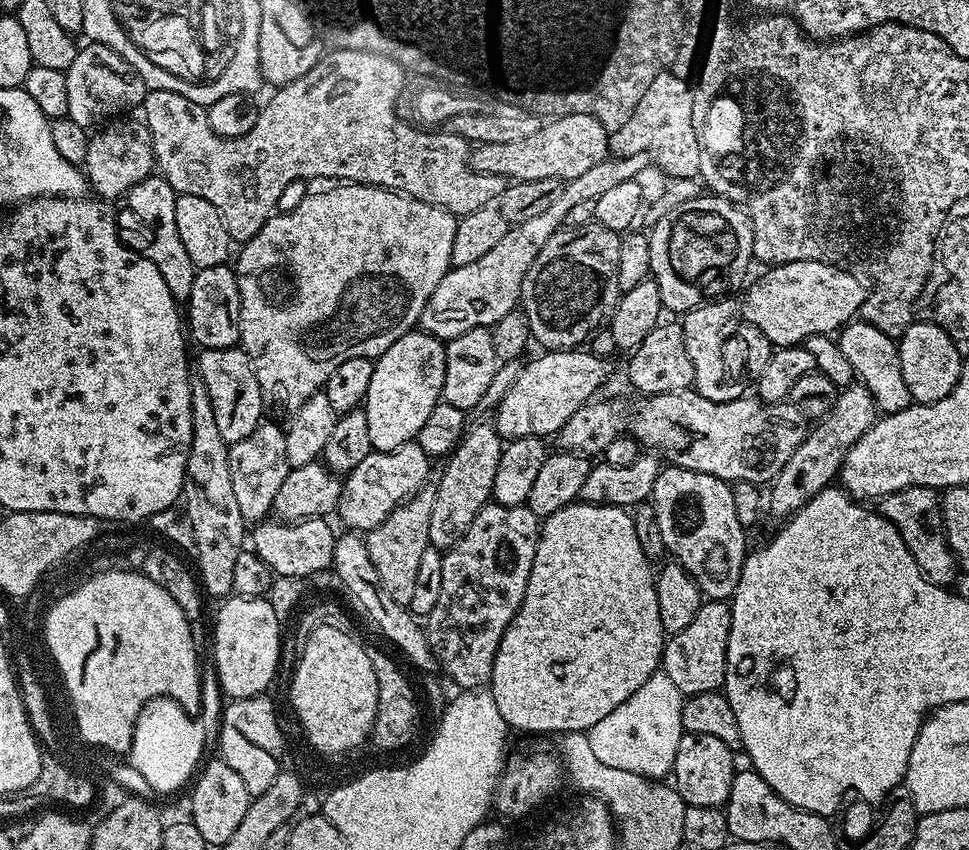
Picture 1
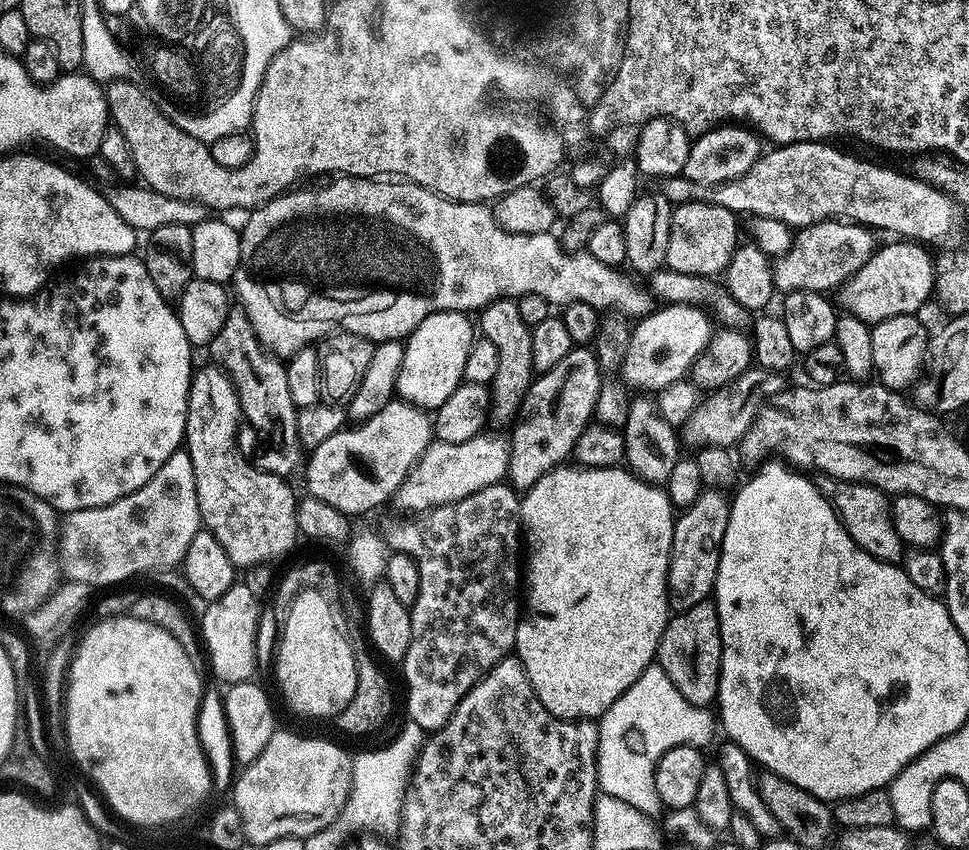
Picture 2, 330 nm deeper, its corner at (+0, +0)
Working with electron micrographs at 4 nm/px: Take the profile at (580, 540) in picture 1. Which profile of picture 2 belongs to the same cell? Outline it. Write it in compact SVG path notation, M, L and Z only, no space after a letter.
M561 466L552 469L543 476L538 483L527 489L523 493L520 502L520 523L522 525L522 540L526 545L526 607L523 609L520 622L516 625L516 646L514 649L515 655L522 662L522 666L526 670L526 674L530 678L530 682L534 686L534 694L538 694L538 698L542 702L542 706L546 706L546 710L550 710L550 714L561 716L564 720L592 720L603 716L604 711L607 710L618 697L626 690L630 690L630 686L634 686L636 679L648 669L649 664L657 659L660 651L660 639L666 630L668 621L670 619L670 605L668 602L668 567L670 566L670 554L672 553L672 535L674 534L674 526L676 521L674 519L674 507L672 505L668 493L663 487L647 484L646 481L641 480L639 476L633 474L627 467L617 466L610 468L586 468L583 466Z

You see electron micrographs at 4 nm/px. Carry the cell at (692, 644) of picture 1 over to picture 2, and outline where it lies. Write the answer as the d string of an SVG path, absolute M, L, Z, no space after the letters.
M711 599L690 606L690 610L676 612L660 639L658 662L666 670L670 682L678 686L682 698L691 704L708 706L717 699L720 691L720 655L722 654L720 619Z

